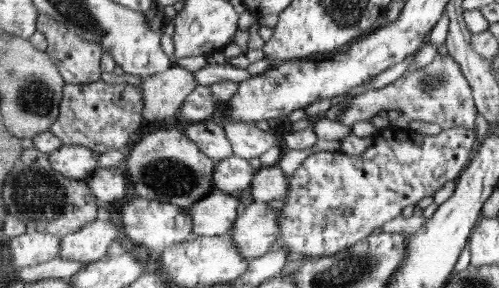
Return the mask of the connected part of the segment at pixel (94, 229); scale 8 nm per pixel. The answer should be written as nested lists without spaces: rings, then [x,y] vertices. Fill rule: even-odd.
[[[110,219],[92,221],[84,225],[82,229],[75,233],[67,234],[60,239],[63,248],[60,249],[58,257],[76,260],[87,265],[101,259],[108,246],[118,238],[118,228]]]

